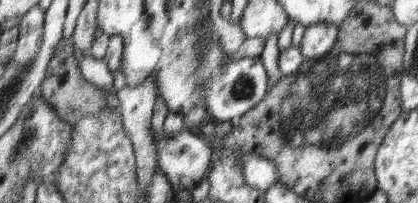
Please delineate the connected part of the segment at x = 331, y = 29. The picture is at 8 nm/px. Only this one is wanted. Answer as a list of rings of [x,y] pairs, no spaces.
[[[311,24],[306,27],[301,45],[302,56],[305,59],[316,59],[328,54],[337,39],[339,26],[337,24]]]

